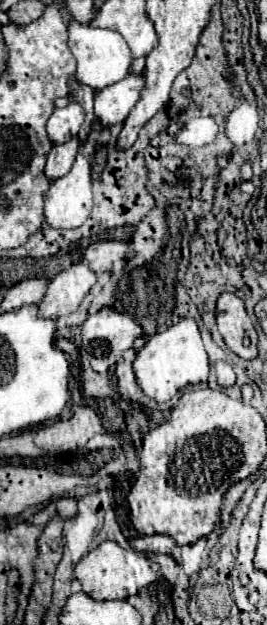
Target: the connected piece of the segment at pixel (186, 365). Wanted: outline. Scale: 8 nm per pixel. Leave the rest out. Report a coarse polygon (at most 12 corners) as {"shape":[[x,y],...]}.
{"shape":[[195,319],[149,337],[133,369],[165,403],[207,383],[209,357]]}

